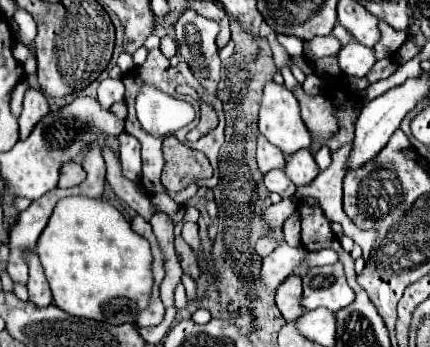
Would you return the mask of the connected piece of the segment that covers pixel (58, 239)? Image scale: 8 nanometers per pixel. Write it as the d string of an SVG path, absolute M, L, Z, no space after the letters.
M71 196L57 202L35 252L45 268L53 302L71 316L115 326L125 322L135 324L137 310L145 310L149 304L153 286L151 246L143 236L135 234L123 214L105 200Z

